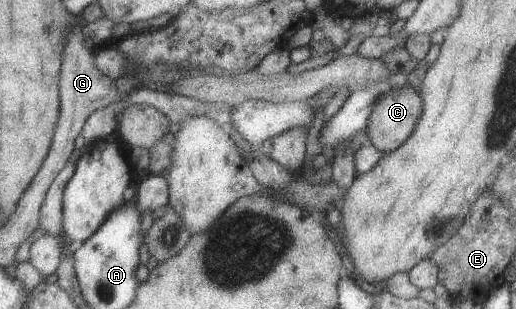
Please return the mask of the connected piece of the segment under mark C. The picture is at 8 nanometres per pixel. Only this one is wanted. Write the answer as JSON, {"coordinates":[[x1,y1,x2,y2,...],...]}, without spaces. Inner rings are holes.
{"coordinates":[[396,87,392,91,382,93,378,101,374,103,374,111,368,115,366,123,366,134,370,139,370,144,383,154,394,151,410,137,420,115,422,115,422,99,417,90,410,89,410,87,400,87,400,89]]}

